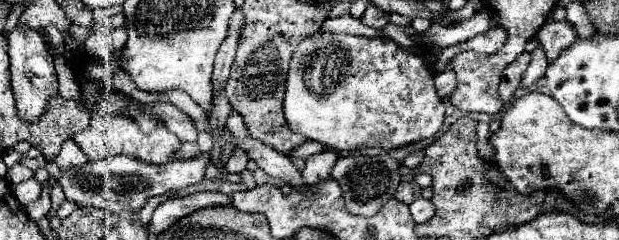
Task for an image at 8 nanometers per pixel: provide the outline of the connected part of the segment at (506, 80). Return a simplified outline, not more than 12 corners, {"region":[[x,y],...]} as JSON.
{"region":[[529,53],[519,55],[501,75],[499,95],[511,101],[529,65]]}

